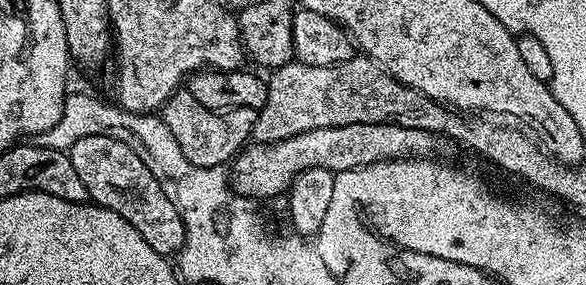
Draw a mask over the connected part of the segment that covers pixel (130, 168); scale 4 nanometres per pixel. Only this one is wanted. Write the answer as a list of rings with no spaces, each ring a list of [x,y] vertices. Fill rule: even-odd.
[[[88,135],[88,139],[76,139],[69,149],[72,167],[76,167],[76,175],[80,175],[86,188],[87,198],[100,207],[108,207],[108,211],[116,211],[123,219],[128,219],[140,236],[164,258],[176,255],[186,242],[184,223],[172,207],[172,199],[164,195],[160,183],[156,183],[156,175],[144,167],[144,162],[132,147],[124,147],[120,139],[112,139],[104,135]]]

